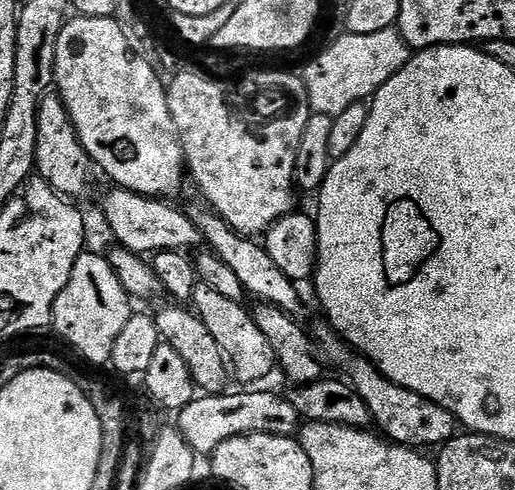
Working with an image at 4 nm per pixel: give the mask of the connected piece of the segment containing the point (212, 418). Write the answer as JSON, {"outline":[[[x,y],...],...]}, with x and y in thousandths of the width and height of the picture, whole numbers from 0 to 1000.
{"outline":[[[470,794],[466,802],[443,798],[421,806],[394,804],[383,808],[373,820],[344,845],[342,869],[359,898],[365,900],[379,927],[410,931],[414,920],[435,900],[466,888],[524,888],[524,890],[573,890],[586,867],[581,839],[561,818],[557,808],[544,808],[528,798],[501,798],[509,794]]]}

